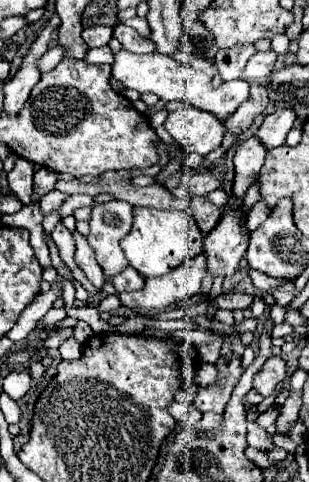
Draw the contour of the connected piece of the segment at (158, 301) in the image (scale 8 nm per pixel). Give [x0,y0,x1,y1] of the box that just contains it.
[113,254,205,310]

